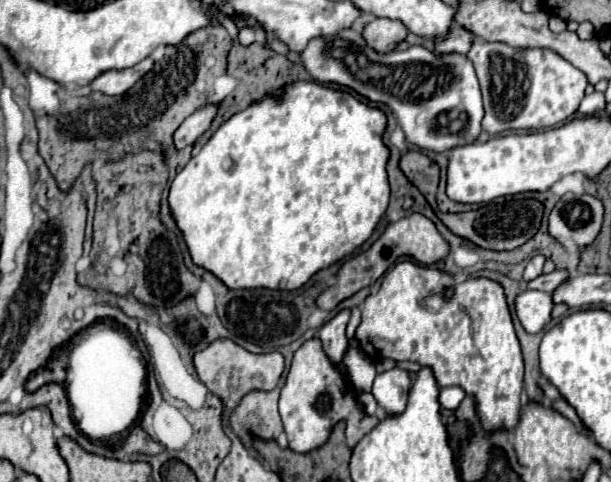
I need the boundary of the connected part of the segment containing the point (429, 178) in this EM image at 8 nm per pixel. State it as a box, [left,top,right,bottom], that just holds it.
[399,151,439,207]

